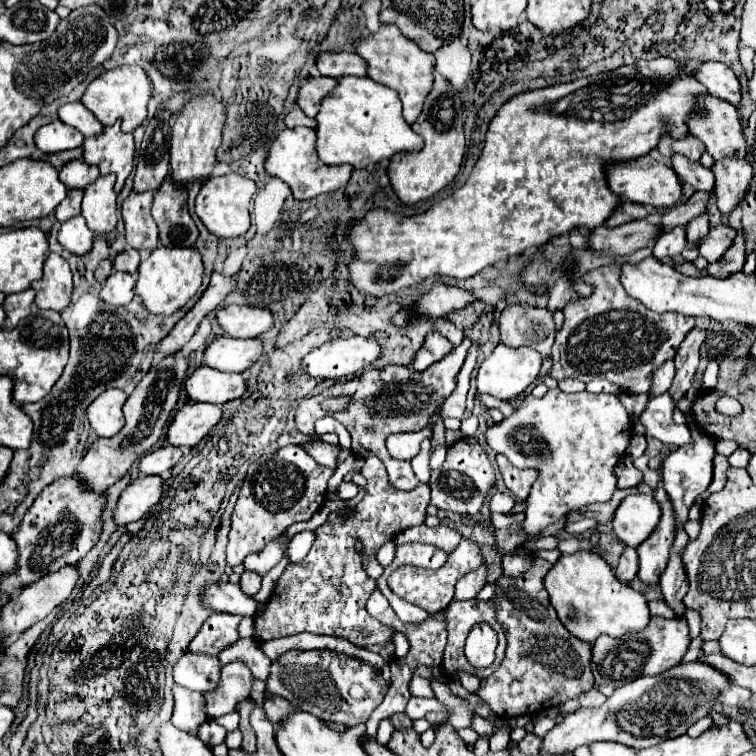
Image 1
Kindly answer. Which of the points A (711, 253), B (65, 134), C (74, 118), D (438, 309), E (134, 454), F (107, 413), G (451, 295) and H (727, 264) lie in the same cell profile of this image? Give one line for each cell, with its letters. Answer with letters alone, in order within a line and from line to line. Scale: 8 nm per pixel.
A
B
C
D G
E
F
H

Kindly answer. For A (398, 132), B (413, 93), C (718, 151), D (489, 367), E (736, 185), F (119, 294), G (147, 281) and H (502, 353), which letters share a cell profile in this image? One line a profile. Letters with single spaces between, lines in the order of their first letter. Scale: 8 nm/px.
A
B
C
D H
E
F
G

